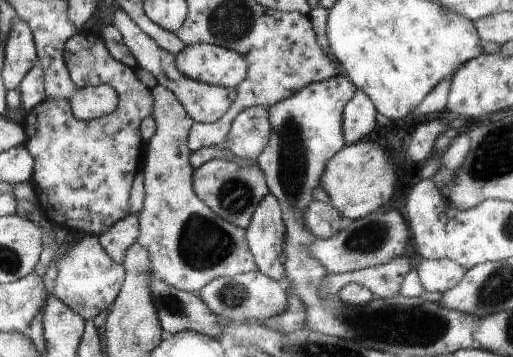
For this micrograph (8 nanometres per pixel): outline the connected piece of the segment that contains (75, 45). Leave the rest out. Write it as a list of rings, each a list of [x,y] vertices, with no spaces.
[[[83,30],[66,44],[66,65],[70,71],[71,80],[77,89],[111,85],[119,95],[119,105],[115,113],[105,115],[93,121],[81,121],[73,113],[73,107],[68,101],[45,101],[37,105],[33,111],[26,112],[23,126],[26,133],[25,147],[35,158],[35,171],[32,183],[38,193],[38,201],[43,215],[53,224],[75,231],[83,231],[86,235],[105,235],[113,225],[131,215],[131,189],[135,178],[143,166],[145,141],[142,135],[143,121],[154,115],[154,93],[139,77],[137,68],[127,67],[117,61],[103,39],[92,30]]]

